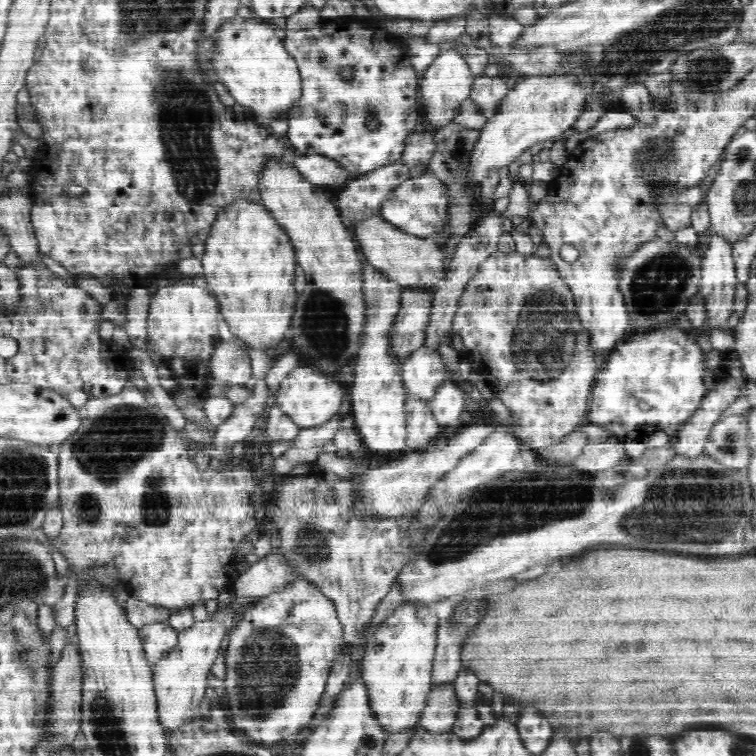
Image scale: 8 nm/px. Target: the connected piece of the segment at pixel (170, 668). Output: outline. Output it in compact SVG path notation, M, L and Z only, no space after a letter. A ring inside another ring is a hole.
M228 607L204 621L195 622L190 628L178 633L174 649L170 649L158 662L152 664L158 724L164 726L165 731L168 728L176 730L196 718L196 714L200 714L200 702L208 686L207 675L210 674L222 637L228 630L230 633L239 619L239 612Z

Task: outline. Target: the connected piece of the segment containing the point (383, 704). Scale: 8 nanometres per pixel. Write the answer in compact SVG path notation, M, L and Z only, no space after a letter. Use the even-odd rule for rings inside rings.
M406 602L395 608L386 619L378 623L367 638L365 657L361 660L357 677L363 683L368 707L378 728L387 736L406 734L418 724L431 691L432 658L437 640L438 619L432 608L426 605Z

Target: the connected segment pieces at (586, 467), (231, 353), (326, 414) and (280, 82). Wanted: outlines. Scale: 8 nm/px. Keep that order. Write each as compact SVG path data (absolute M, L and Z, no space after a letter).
M606 438L596 443L586 443L582 452L574 458L572 466L579 471L595 474L620 464L627 452L622 442L614 438Z
M222 342L213 354L210 365L211 374L215 378L230 384L244 385L252 378L249 350L238 342Z
M299 364L280 383L274 404L298 428L314 428L326 424L339 414L340 406L344 402L344 393L341 379L328 379L310 367Z
M236 18L223 24L219 34L216 68L220 82L230 86L236 103L250 108L254 122L268 126L272 121L286 119L301 101L304 81L298 62L276 36L276 26L258 18Z

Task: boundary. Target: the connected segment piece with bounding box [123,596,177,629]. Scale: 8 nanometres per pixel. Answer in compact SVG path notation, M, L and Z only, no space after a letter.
M130 596L123 606L126 622L134 628L142 628L144 625L167 623L170 616L177 610L170 607L148 604L146 601L138 600Z

